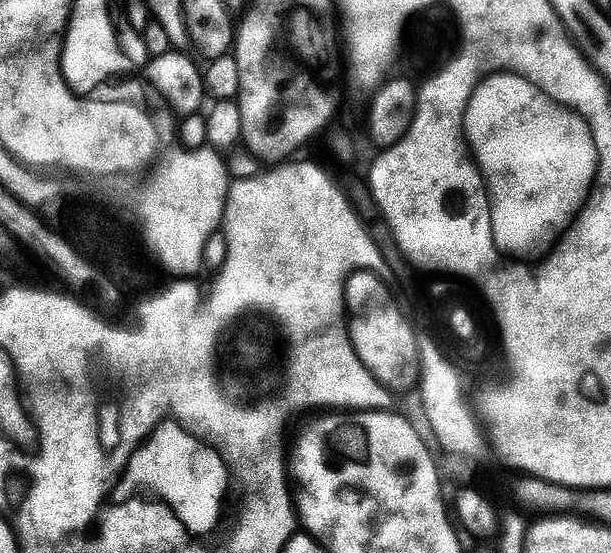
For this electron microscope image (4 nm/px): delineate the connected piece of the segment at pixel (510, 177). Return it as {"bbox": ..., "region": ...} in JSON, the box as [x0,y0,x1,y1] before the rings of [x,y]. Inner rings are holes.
{"bbox":[465,70,593,260],"region":[[[529,70],[522,77],[489,75],[471,96],[465,113],[467,150],[487,187],[493,239],[502,255],[513,260],[520,260],[524,254],[541,254],[553,242],[553,234],[577,210],[577,202],[585,198],[589,178],[593,178],[589,130],[581,126],[581,118],[561,110],[565,98],[549,102],[541,90],[533,90],[529,78],[533,78]],[[493,90],[498,90],[501,98],[489,98]]]}

